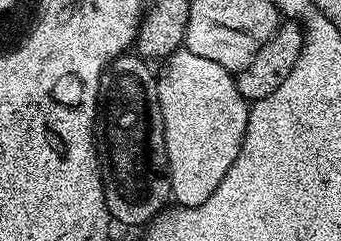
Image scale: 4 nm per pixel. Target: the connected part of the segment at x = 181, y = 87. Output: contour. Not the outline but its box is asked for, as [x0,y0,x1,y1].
[157,47,249,208]

